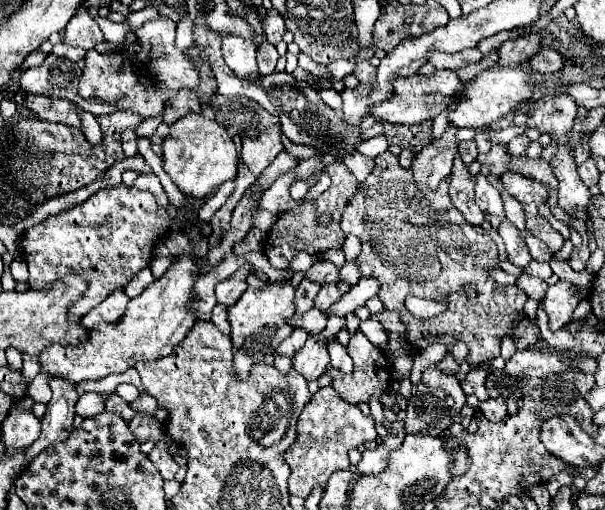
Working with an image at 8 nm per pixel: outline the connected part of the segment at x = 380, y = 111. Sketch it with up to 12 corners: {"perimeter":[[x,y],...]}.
{"perimeter":[[451,69],[393,81],[373,105],[381,123],[415,125],[447,109],[461,89]]}

